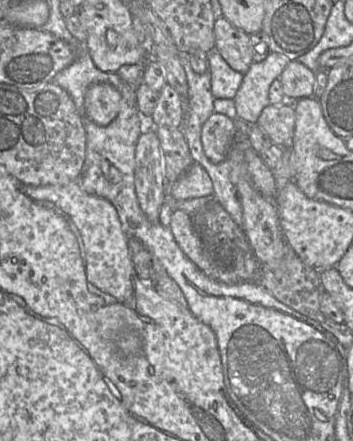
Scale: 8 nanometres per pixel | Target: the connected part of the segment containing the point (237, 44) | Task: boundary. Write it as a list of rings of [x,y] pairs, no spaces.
[[[222,16],[214,22],[215,47],[227,64],[239,73],[246,73],[253,63],[250,35],[233,26]]]

